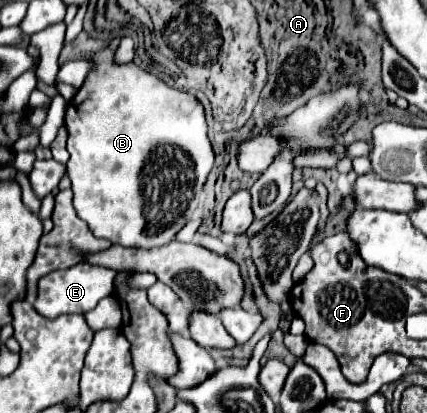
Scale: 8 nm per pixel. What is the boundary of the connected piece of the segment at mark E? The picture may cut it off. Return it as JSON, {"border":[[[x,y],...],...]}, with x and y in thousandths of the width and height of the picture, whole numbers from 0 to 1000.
{"border":[[[183,637],[159,651],[131,651],[94,671],[80,748],[108,772],[131,772],[159,758],[206,758],[230,738],[234,724],[267,709],[267,671],[272,671],[272,656],[253,646],[215,646],[211,637]]]}

